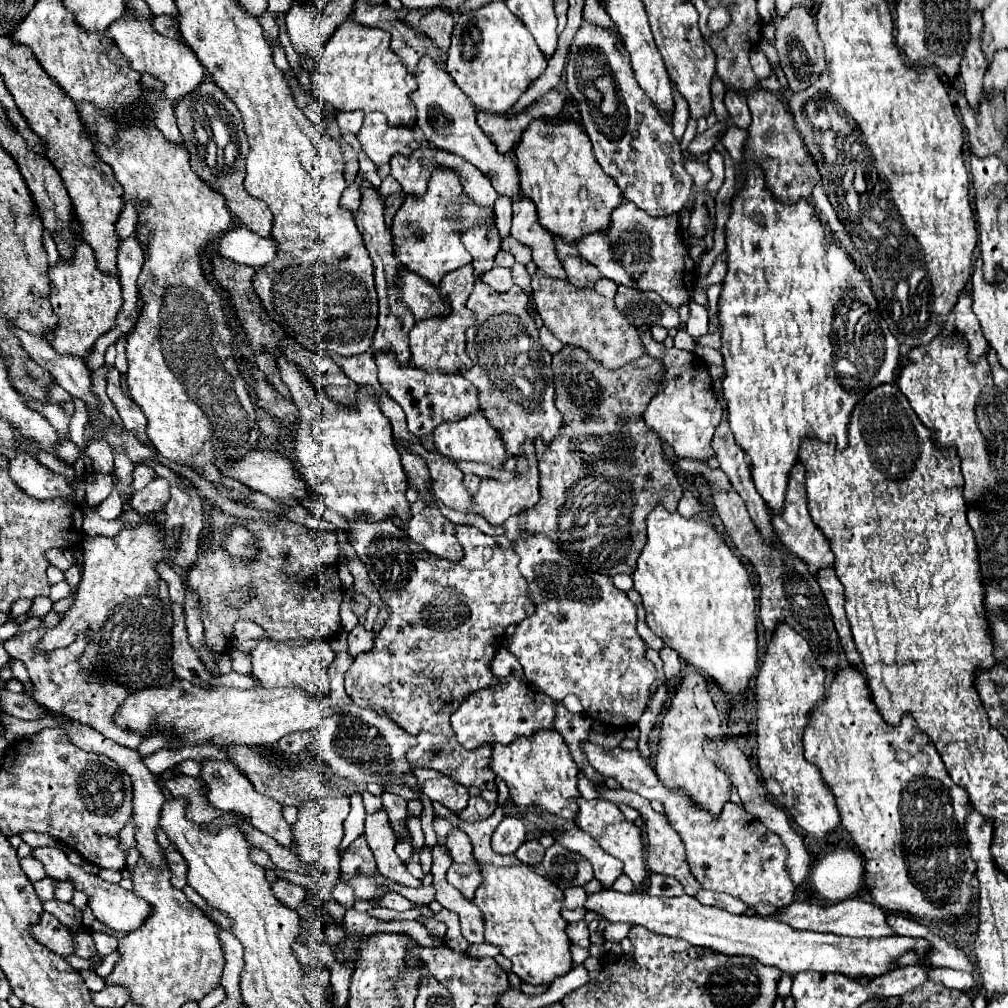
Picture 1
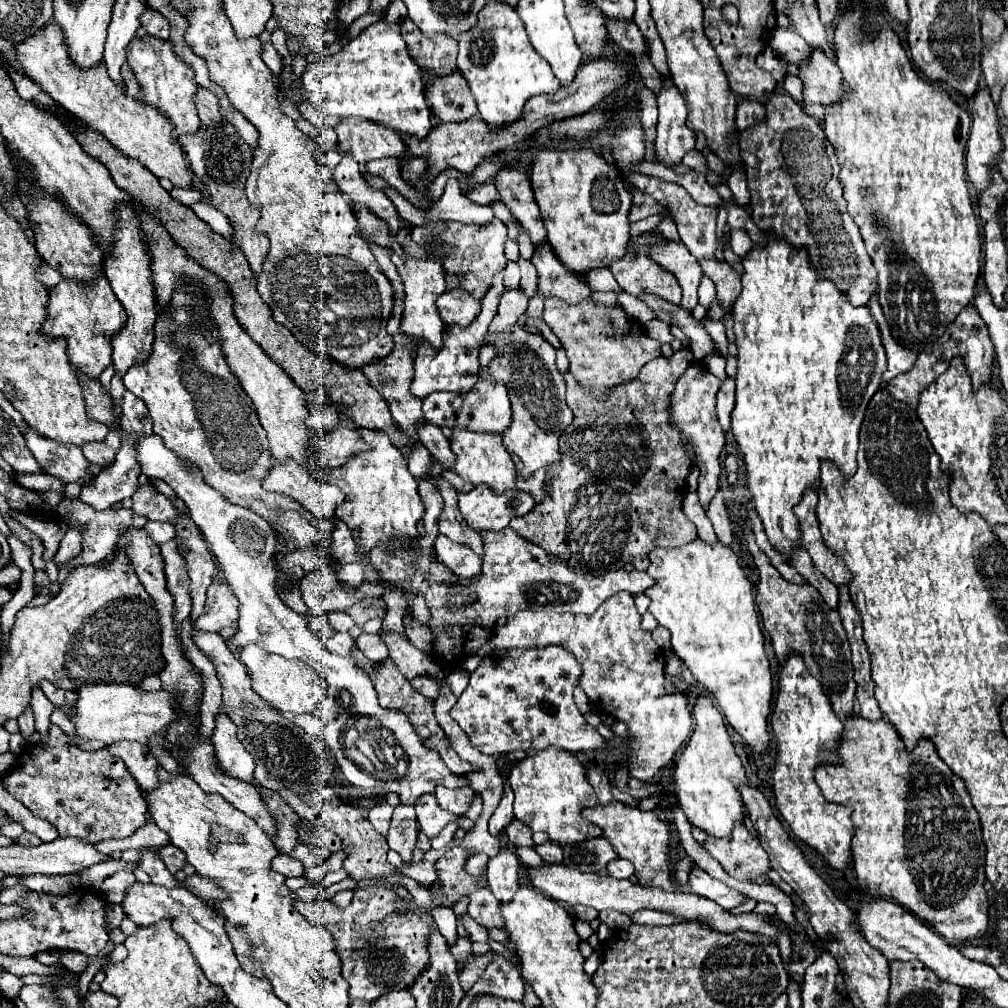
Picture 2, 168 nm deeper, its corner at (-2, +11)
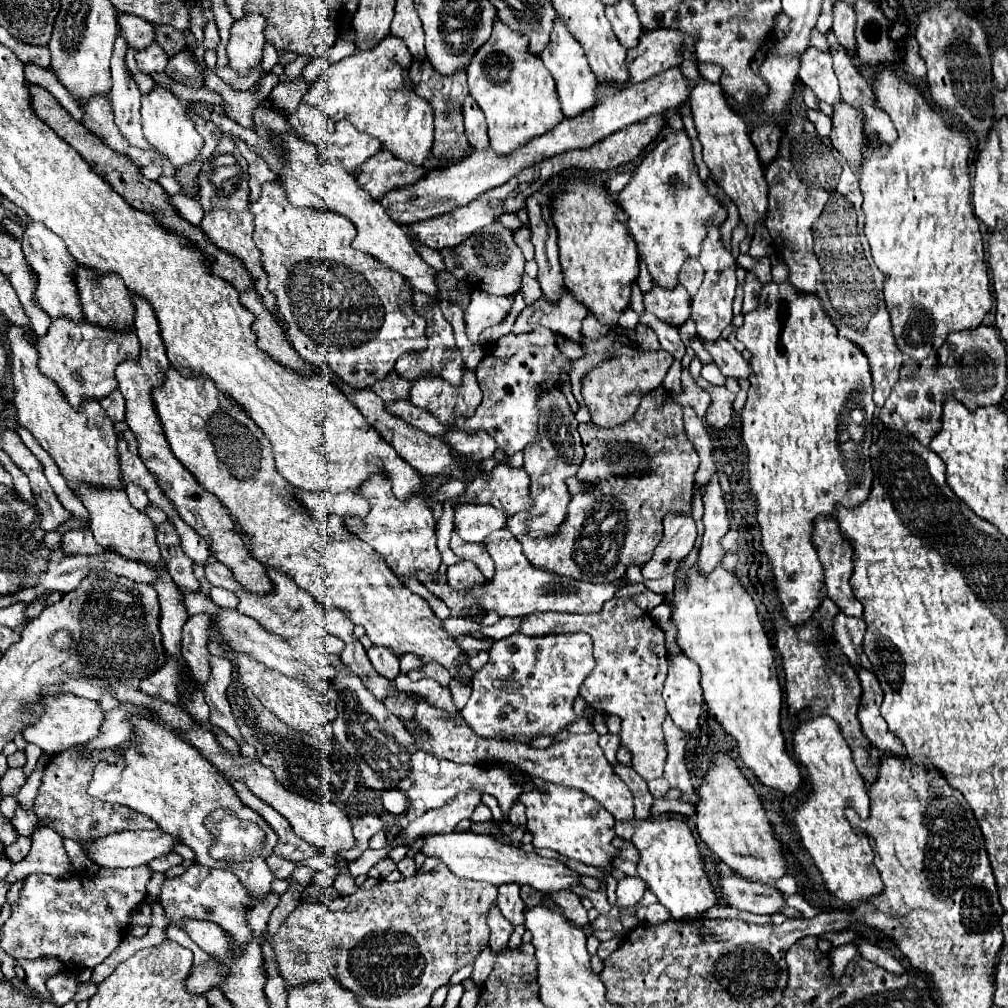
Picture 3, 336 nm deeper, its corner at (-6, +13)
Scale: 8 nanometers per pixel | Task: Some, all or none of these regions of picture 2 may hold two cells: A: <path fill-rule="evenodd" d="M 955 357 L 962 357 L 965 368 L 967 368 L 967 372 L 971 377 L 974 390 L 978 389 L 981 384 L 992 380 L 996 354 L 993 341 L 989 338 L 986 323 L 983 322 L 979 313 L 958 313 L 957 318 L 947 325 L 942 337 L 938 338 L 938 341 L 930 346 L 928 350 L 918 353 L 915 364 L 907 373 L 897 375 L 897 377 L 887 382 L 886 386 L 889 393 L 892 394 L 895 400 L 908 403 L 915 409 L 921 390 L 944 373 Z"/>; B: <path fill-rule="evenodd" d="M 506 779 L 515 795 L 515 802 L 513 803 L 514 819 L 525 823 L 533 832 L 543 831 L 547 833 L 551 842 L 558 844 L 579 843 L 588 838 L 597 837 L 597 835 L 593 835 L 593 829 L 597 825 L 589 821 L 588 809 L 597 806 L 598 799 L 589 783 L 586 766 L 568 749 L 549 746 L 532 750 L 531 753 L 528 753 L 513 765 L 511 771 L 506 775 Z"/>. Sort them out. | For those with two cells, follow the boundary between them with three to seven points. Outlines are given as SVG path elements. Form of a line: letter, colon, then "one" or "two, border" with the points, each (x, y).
A: one
B: one

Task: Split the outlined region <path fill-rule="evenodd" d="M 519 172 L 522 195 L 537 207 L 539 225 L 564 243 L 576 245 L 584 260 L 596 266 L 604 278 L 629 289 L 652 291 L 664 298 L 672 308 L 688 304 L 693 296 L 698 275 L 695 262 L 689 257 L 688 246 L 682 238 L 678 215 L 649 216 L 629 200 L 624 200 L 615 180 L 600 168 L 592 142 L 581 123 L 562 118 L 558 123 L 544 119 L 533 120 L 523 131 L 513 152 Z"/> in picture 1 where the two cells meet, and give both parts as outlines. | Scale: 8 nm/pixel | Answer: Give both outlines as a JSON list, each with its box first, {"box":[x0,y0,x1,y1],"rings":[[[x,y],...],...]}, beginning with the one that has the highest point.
[{"box":[513,117,623,245],"rings":[[[564,117],[558,123],[533,120],[513,155],[522,195],[535,204],[539,225],[551,235],[576,245],[583,236],[605,232],[612,224],[612,212],[623,202],[623,195],[615,180],[600,168],[581,123]]]},{"box":[576,199,698,309],"rings":[[[623,199],[619,208],[612,212],[612,224],[608,229],[583,236],[576,243],[576,251],[614,284],[655,292],[672,308],[679,309],[691,301],[698,275],[694,270],[695,262],[689,257],[689,245],[681,236],[678,218],[675,214],[649,216],[629,200]]]}]

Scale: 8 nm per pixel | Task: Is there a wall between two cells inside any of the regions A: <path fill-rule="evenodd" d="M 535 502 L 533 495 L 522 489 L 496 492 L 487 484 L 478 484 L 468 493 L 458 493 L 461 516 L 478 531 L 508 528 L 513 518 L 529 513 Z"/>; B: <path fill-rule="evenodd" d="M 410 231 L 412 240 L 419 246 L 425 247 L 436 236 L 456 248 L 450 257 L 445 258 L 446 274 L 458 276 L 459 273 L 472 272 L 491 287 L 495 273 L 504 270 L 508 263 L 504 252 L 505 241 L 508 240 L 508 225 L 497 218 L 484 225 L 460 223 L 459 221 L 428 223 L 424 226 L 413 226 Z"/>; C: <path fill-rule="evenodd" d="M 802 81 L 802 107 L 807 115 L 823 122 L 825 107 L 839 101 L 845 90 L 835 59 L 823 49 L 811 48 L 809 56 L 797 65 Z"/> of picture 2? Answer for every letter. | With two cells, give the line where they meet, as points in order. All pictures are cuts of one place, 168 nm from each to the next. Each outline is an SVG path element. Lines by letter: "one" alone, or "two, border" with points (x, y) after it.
A: one
B: one
C: one

